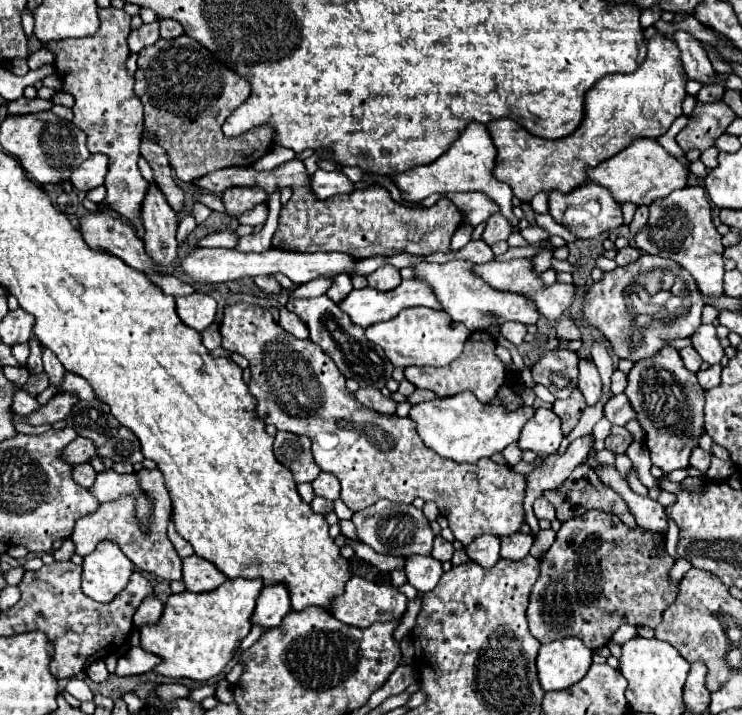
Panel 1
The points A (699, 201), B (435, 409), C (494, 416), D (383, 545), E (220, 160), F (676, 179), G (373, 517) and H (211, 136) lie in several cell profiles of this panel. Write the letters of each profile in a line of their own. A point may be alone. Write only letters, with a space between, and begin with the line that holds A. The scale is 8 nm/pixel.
A
B C
D G
E H
F

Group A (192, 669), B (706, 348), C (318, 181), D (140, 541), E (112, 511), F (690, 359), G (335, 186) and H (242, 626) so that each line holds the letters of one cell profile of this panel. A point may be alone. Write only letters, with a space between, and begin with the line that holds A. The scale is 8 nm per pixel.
A H
B
C G
D E
F

